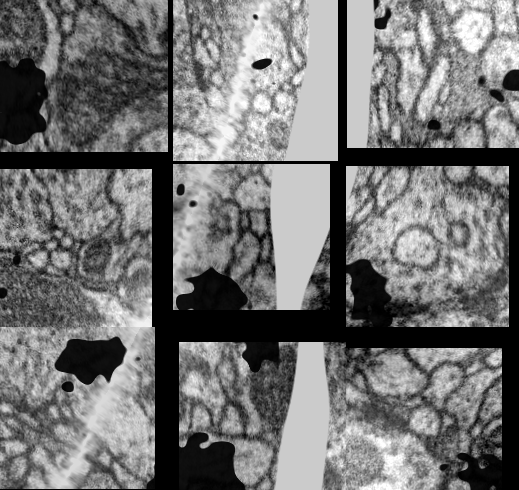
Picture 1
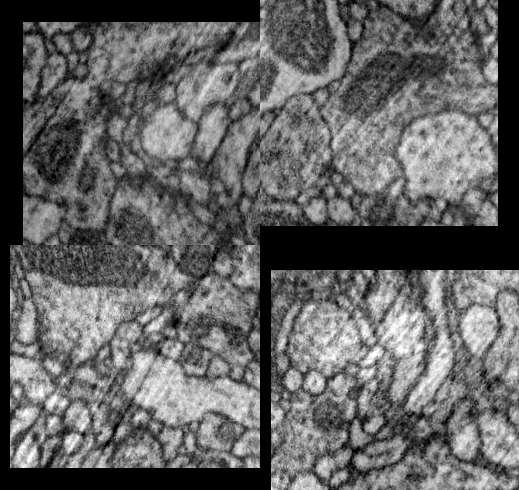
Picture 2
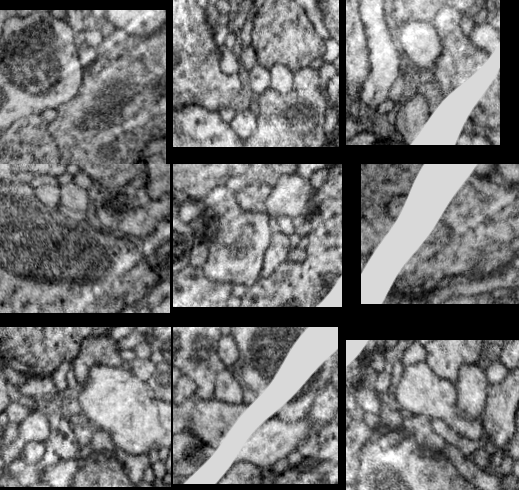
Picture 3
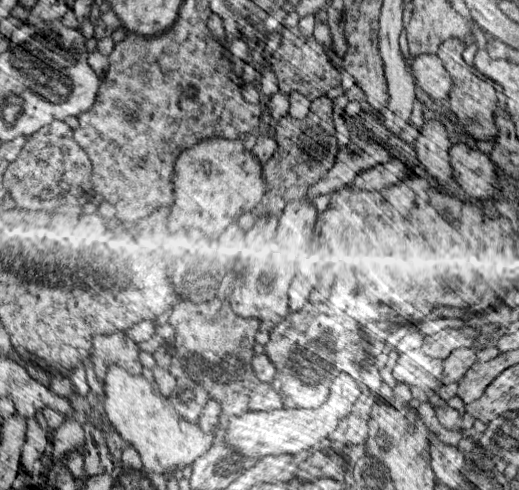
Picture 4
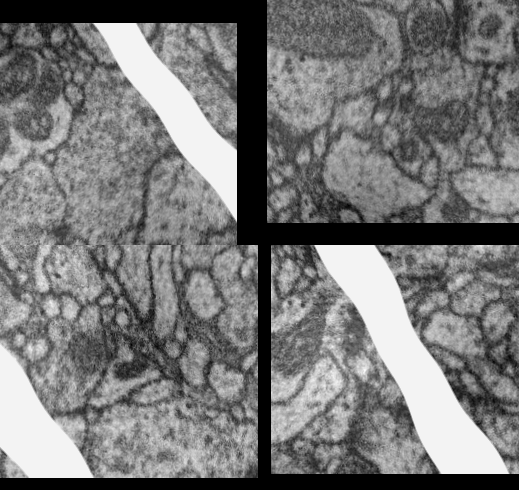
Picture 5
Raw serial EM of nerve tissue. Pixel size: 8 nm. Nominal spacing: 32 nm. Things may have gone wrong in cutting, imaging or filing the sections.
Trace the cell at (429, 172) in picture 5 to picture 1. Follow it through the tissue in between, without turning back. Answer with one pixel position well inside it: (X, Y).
(200, 417)

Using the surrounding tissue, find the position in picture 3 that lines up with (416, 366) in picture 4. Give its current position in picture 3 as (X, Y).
(426, 388)

